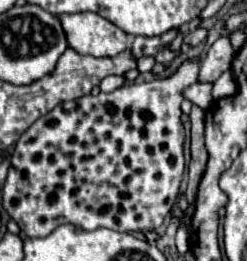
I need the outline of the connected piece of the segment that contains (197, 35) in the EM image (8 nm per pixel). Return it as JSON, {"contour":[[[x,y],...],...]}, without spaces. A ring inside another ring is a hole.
{"contour":[[[197,26],[195,30],[185,35],[183,42],[190,46],[197,46],[197,44],[201,44],[205,38],[207,38],[207,30],[205,30],[203,26]]]}

